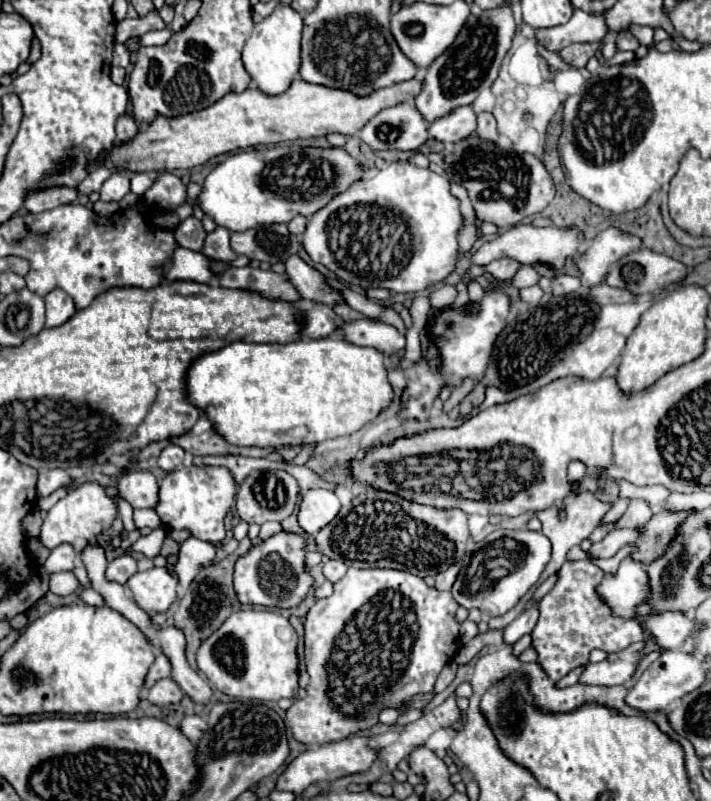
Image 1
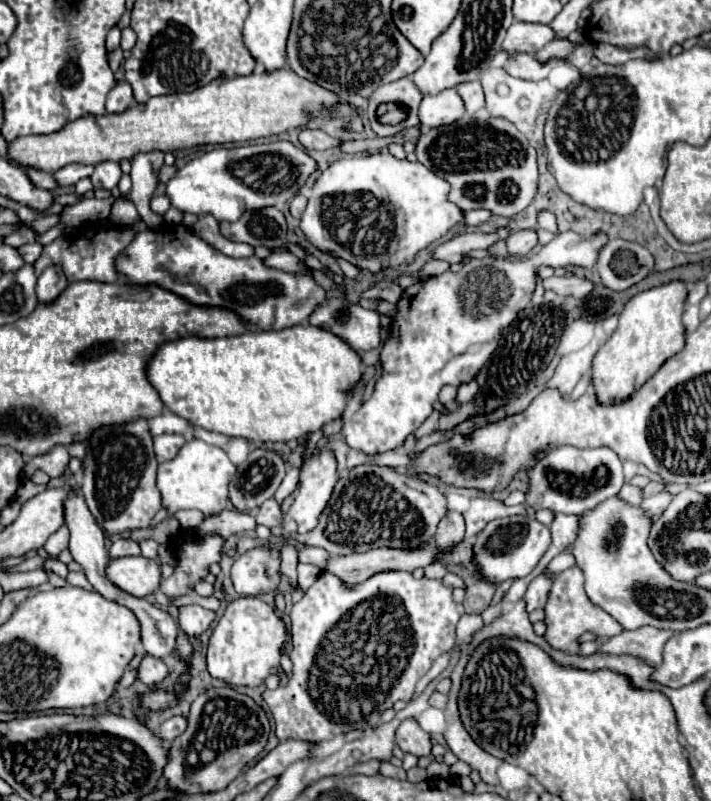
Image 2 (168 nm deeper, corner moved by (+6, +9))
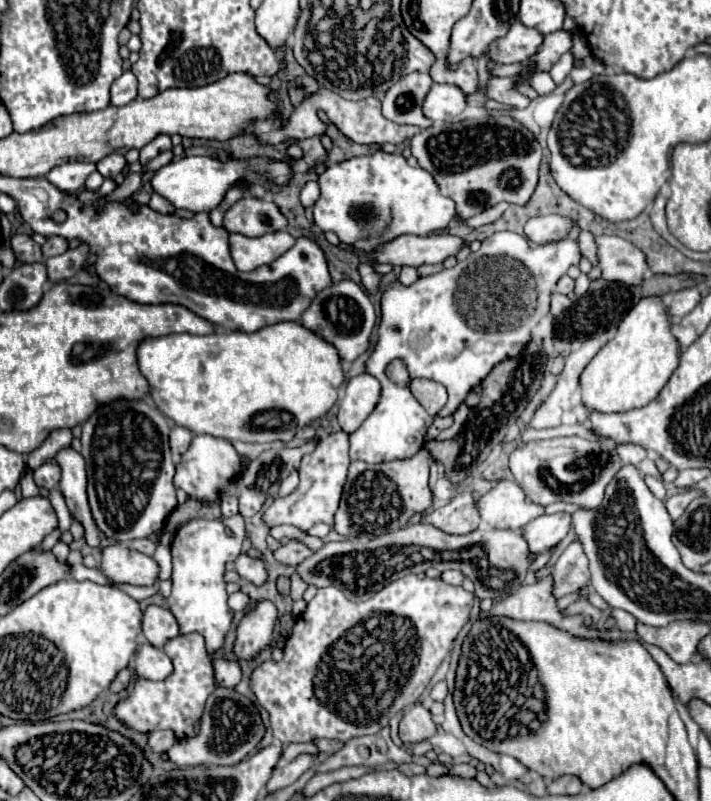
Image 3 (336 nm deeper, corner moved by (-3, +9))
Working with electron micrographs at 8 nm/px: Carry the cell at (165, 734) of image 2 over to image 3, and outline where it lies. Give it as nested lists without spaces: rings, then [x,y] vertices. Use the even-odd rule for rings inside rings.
[[[154,731],[154,733],[148,735],[148,745],[150,745],[150,749],[156,751],[156,753],[168,751],[174,743],[176,743],[176,737],[174,737],[174,733],[170,733],[170,731]]]

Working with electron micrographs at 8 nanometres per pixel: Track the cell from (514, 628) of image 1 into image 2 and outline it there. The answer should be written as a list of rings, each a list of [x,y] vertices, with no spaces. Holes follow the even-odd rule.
[[[541,573],[539,577],[535,577],[535,579],[529,583],[529,589],[527,589],[525,597],[523,597],[525,607],[527,607],[527,613],[531,613],[531,611],[535,611],[535,609],[539,609],[539,607],[545,605],[551,581],[553,581],[553,577],[547,577],[545,573]]]

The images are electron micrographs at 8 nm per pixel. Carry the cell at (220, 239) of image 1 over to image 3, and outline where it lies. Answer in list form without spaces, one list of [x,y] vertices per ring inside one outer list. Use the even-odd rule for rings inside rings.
[[[274,231],[274,233],[260,235],[260,237],[246,237],[242,233],[232,233],[230,249],[232,249],[236,267],[242,271],[250,271],[286,253],[286,249],[290,249],[294,241],[296,239],[288,231]]]

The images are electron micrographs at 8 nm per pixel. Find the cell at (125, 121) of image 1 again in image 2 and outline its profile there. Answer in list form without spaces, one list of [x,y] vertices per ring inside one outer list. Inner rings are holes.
[[[117,83],[117,87],[107,95],[107,113],[123,113],[133,105],[133,93],[129,83]]]

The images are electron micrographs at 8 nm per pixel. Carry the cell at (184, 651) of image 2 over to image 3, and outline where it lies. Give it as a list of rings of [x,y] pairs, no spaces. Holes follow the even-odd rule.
[[[198,633],[178,635],[166,641],[164,653],[172,659],[174,671],[162,681],[150,681],[140,677],[134,683],[132,693],[114,705],[112,715],[128,729],[134,729],[138,733],[172,729],[176,739],[186,739],[196,735],[196,725],[200,723],[204,703],[208,695],[214,691],[214,669],[210,653],[206,651],[204,639]]]

